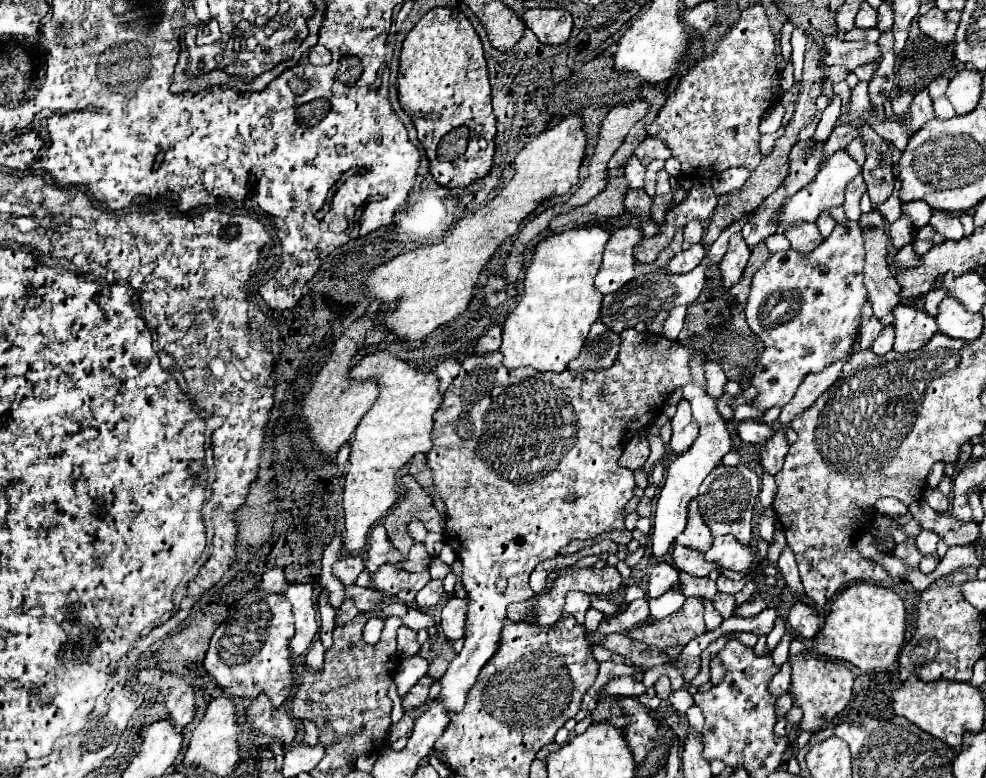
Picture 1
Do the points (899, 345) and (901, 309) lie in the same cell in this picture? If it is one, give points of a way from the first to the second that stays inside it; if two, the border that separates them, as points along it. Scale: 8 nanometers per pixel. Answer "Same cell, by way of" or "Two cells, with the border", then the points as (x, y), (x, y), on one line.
Same cell, by way of (900, 327)

